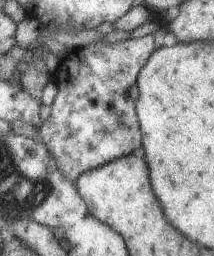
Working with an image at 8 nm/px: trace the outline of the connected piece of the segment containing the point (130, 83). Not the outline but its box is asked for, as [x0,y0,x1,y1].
[38,34,157,183]

